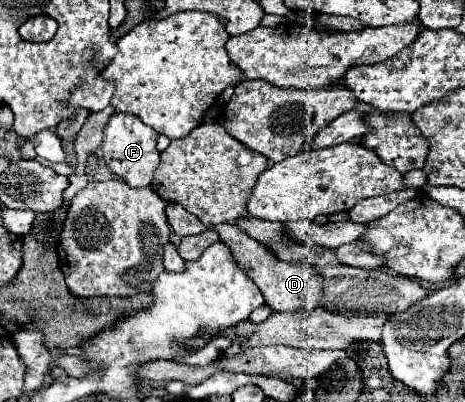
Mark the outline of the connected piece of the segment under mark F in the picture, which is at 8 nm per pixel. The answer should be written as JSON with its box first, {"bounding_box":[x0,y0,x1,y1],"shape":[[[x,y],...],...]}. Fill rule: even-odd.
{"bounding_box":[101,112,161,188],"shape":[[[115,112],[109,118],[105,126],[105,138],[101,142],[101,150],[103,150],[103,160],[109,166],[109,170],[115,176],[123,178],[123,182],[127,182],[131,188],[149,186],[151,176],[161,162],[161,156],[157,150],[157,132],[133,114]]]}

